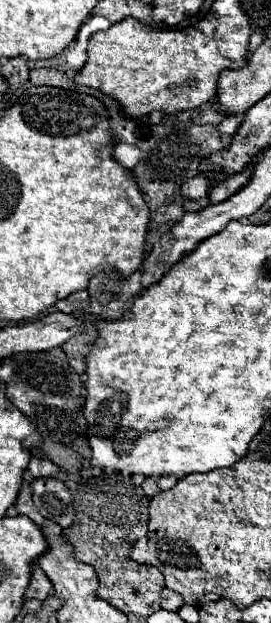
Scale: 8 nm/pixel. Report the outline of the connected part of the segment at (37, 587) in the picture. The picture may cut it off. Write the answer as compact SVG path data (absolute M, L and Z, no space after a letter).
M33 566L33 576L31 576L31 584L25 592L25 598L37 598L37 600L45 600L53 590L51 580L45 576L45 572L39 566Z

